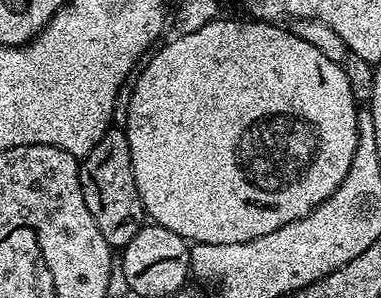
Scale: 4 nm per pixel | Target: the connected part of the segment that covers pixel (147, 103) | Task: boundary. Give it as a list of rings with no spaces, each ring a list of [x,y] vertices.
[[[257,19],[222,20],[209,21],[200,27],[200,31],[175,36],[175,41],[168,42],[154,58],[151,56],[141,66],[142,74],[140,69],[133,78],[134,90],[126,105],[124,128],[132,155],[136,191],[140,191],[145,216],[153,224],[168,227],[168,231],[176,231],[176,235],[195,245],[243,245],[252,239],[260,239],[260,235],[268,235],[268,231],[276,231],[296,219],[307,217],[324,199],[334,194],[336,187],[340,187],[348,167],[352,165],[352,155],[358,142],[359,106],[354,105],[354,89],[341,64],[331,61],[312,43],[298,38],[281,24]]]

